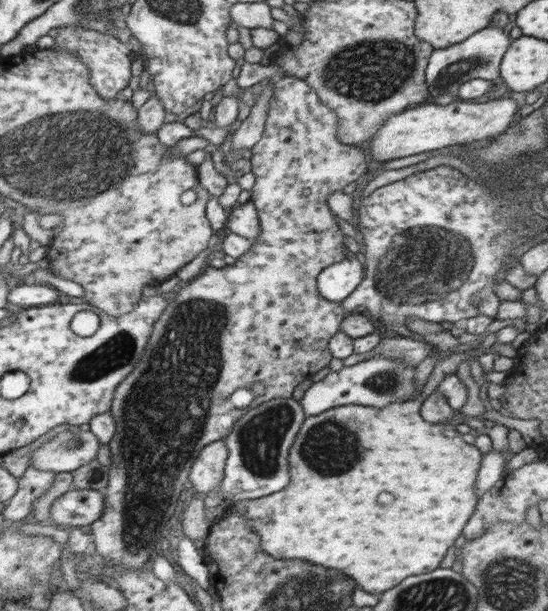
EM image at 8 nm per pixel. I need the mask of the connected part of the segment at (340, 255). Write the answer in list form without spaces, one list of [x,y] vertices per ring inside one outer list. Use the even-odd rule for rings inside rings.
[[[287,75],[282,79],[274,80],[272,93],[265,132],[263,132],[259,142],[251,149],[252,157],[250,158],[251,172],[256,176],[250,200],[257,209],[261,234],[255,238],[253,246],[245,254],[237,258],[235,263],[225,265],[222,268],[205,266],[198,276],[182,286],[175,299],[169,301],[161,318],[155,323],[142,358],[139,359],[139,363],[135,365],[135,369],[131,371],[131,374],[127,375],[127,378],[119,383],[117,394],[114,395],[114,402],[111,403],[109,414],[113,417],[116,430],[113,439],[109,443],[109,449],[111,449],[110,476],[107,487],[102,490],[105,509],[103,509],[103,515],[90,524],[90,532],[93,534],[92,549],[95,549],[99,561],[102,561],[105,566],[122,566],[122,568],[147,568],[149,566],[149,558],[157,545],[157,536],[163,535],[159,534],[159,532],[163,532],[163,528],[167,526],[167,522],[171,520],[175,508],[177,508],[177,501],[190,477],[190,468],[194,465],[194,461],[203,452],[203,448],[215,443],[217,440],[225,440],[233,431],[236,420],[247,412],[247,409],[238,410],[232,404],[223,405],[223,402],[228,400],[235,389],[249,389],[254,382],[261,382],[265,386],[264,393],[257,396],[254,403],[260,405],[273,399],[291,397],[294,388],[300,382],[328,366],[332,358],[328,342],[335,332],[340,330],[340,324],[348,315],[343,310],[341,303],[327,300],[321,296],[319,289],[317,289],[319,272],[323,268],[327,268],[327,266],[331,266],[333,263],[347,257],[343,232],[341,232],[337,220],[333,217],[333,212],[327,204],[327,197],[329,193],[343,190],[351,182],[361,181],[371,170],[371,167],[365,160],[365,152],[353,145],[343,144],[337,138],[337,114],[319,98],[316,91],[307,82],[304,82],[301,78]]]

